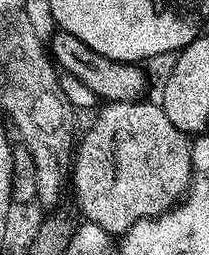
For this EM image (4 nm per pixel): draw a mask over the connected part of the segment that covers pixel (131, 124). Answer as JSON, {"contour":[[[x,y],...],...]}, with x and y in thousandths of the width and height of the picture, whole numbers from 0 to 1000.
{"contour":[[[694,392],[488,408],[340,639],[383,847],[526,922],[593,922],[670,867],[804,835],[900,761],[923,702],[909,541],[799,467],[766,408]]]}

